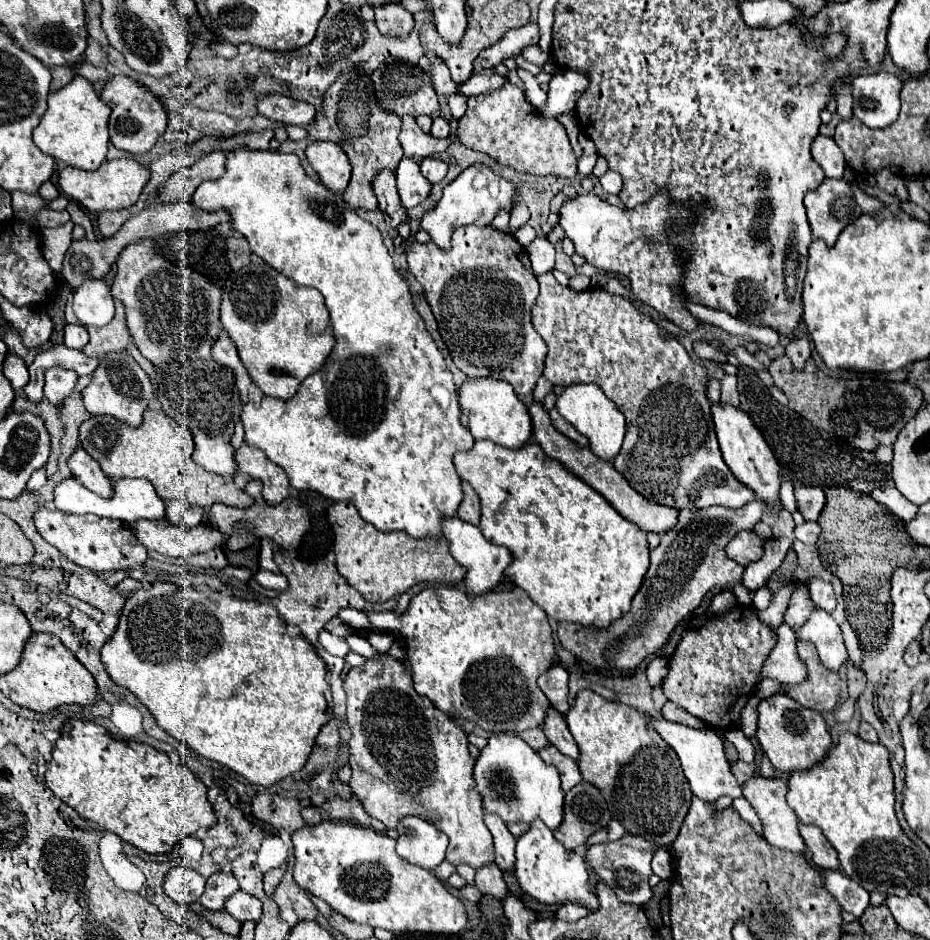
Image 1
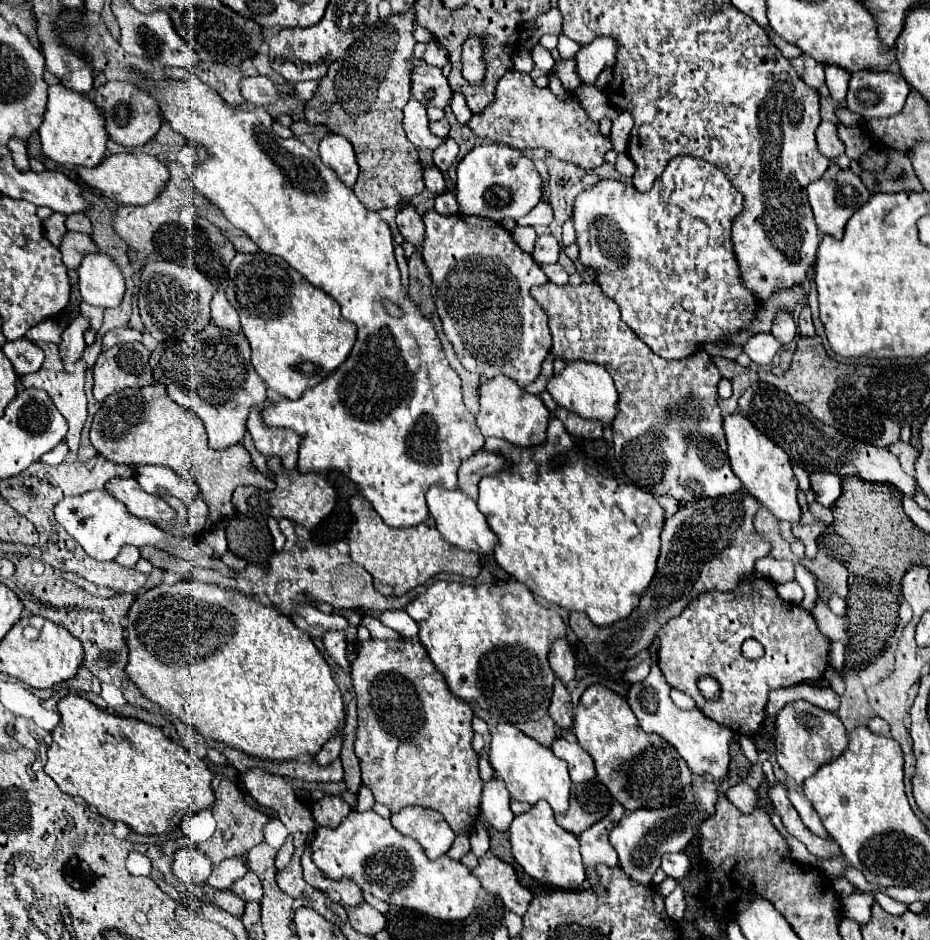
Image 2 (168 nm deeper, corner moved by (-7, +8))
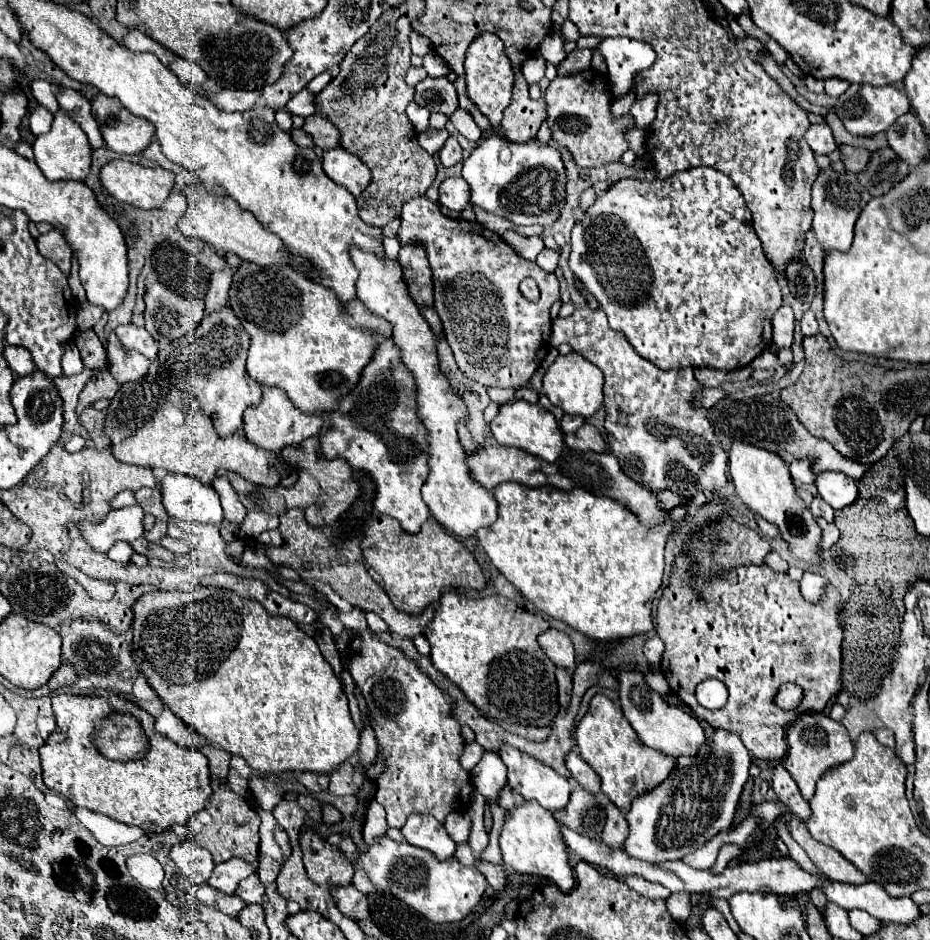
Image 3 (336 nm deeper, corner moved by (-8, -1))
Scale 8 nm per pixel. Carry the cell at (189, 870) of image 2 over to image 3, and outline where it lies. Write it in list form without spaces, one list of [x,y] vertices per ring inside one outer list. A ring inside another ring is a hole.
[[[182,841],[174,845],[170,857],[178,865],[180,875],[192,885],[204,885],[214,871],[214,861],[210,853],[196,841]]]

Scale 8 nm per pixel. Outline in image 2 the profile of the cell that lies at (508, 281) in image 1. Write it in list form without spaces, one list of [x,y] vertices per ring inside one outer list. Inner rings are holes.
[[[427,210],[423,222],[427,228],[423,262],[433,280],[433,300],[463,368],[479,374],[483,382],[503,374],[525,388],[537,378],[541,362],[551,350],[547,314],[529,294],[531,286],[549,282],[547,274],[493,220],[441,216]]]

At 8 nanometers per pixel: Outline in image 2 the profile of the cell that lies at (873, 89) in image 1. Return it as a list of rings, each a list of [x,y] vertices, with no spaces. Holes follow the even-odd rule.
[[[885,70],[853,72],[847,90],[847,108],[863,118],[889,118],[901,112],[909,84],[901,74]]]

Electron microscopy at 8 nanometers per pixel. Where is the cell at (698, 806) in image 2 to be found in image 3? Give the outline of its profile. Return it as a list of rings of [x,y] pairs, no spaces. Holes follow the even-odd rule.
[[[716,729],[698,757],[678,759],[674,777],[668,777],[662,785],[658,785],[658,789],[654,789],[654,793],[646,793],[646,797],[634,801],[626,813],[628,837],[622,849],[634,859],[662,863],[682,859],[704,847],[704,843],[716,833],[732,825],[738,797],[748,781],[750,763],[752,757],[744,749],[740,737],[730,731]]]

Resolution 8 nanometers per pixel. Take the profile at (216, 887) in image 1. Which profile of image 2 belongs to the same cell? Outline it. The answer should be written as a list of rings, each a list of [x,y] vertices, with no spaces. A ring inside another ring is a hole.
[[[243,856],[227,858],[221,864],[213,866],[213,872],[211,872],[207,884],[213,886],[213,888],[217,888],[217,890],[229,890],[235,880],[239,880],[241,876],[247,874],[247,870],[249,868],[247,868]]]

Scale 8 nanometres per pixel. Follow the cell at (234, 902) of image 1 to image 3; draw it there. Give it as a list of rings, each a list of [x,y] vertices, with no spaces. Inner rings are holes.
[[[252,873],[250,877],[242,879],[238,889],[236,889],[236,895],[244,901],[244,903],[258,903],[262,905],[264,903],[264,889],[262,889],[262,883],[258,881],[258,875]]]

